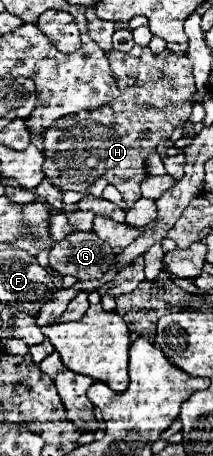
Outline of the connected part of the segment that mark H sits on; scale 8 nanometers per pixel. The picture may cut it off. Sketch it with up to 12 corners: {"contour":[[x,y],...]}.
{"contour":[[107,59],[121,95],[43,135],[61,191],[105,177],[133,207],[147,155],[191,115],[193,63]]}

